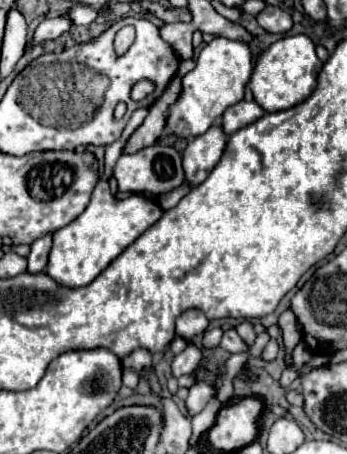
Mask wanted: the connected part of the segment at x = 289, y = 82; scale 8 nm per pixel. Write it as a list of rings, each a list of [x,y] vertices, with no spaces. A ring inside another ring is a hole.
[[[296,34],[296,36],[288,36],[274,42],[270,48],[266,48],[258,56],[258,62],[254,66],[248,86],[254,94],[254,100],[266,112],[278,112],[278,110],[296,106],[298,102],[306,100],[312,94],[320,68],[322,68],[322,62],[318,60],[314,52],[312,40],[304,34]]]

